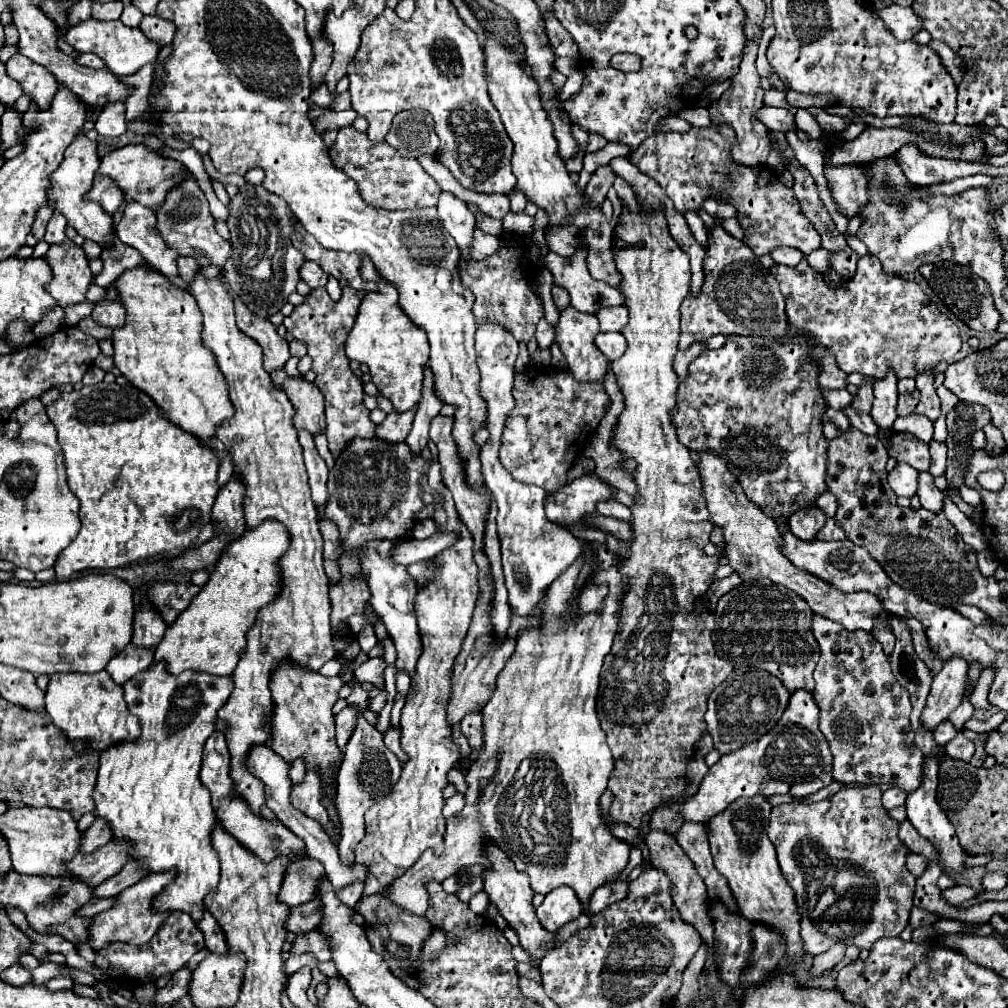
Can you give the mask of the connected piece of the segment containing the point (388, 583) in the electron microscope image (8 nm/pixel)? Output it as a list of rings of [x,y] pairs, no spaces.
[[[379,542],[379,546],[371,546],[371,554],[363,558],[363,566],[367,566],[367,582],[371,586],[371,606],[381,616],[389,632],[389,638],[393,640],[397,648],[395,666],[397,670],[403,670],[413,678],[417,670],[417,660],[423,652],[423,642],[417,630],[417,618],[415,618],[415,606],[413,606],[417,586],[415,582],[411,582],[411,576],[407,574],[405,566],[393,562],[391,548],[393,548],[391,542]]]

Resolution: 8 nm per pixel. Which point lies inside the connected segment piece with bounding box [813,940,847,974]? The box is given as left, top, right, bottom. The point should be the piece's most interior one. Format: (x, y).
(835, 954)

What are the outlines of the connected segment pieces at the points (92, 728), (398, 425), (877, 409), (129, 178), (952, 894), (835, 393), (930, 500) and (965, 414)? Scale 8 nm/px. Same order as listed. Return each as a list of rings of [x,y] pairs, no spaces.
[[[105,670],[97,674],[55,672],[45,694],[45,712],[57,728],[67,732],[75,746],[81,748],[83,742],[89,742],[91,748],[105,750],[115,742],[135,740],[141,734],[139,718],[129,712],[123,696],[123,688],[117,686]]]
[[[417,406],[407,410],[407,412],[393,410],[391,414],[387,414],[383,424],[377,426],[377,436],[387,440],[387,442],[403,442],[411,432],[415,412],[417,412]]]
[[[887,374],[887,378],[877,380],[873,384],[875,400],[871,418],[881,430],[891,430],[895,418],[897,418],[897,378],[895,374]]]
[[[129,144],[101,158],[99,176],[109,176],[123,190],[127,200],[135,200],[147,208],[153,208],[163,202],[163,194],[167,194],[171,184],[175,186],[175,182],[179,182],[181,170],[183,170],[181,162],[147,150],[145,144]]]
[[[955,885],[953,888],[943,890],[942,897],[951,905],[959,906],[965,900],[975,898],[978,891],[965,885]]]
[[[823,390],[823,396],[833,410],[843,410],[853,402],[853,394],[849,394],[847,390]]]
[[[919,472],[919,490],[917,490],[917,496],[919,496],[923,508],[927,508],[927,510],[941,510],[943,494],[933,484],[933,476],[929,472]]]
[[[957,402],[957,406],[947,414],[947,490],[961,490],[965,486],[965,476],[969,474],[969,464],[975,454],[971,446],[971,436],[991,422],[991,412],[979,404]]]

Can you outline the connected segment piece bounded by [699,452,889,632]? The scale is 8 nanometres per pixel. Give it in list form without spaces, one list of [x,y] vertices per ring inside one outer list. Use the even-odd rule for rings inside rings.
[[[701,454],[699,464],[701,480],[703,480],[703,492],[707,498],[707,506],[711,510],[711,522],[717,526],[723,526],[725,534],[725,556],[729,558],[729,564],[735,568],[735,572],[743,578],[743,581],[751,581],[759,578],[769,578],[775,584],[783,584],[795,594],[799,594],[815,614],[829,618],[833,622],[843,624],[847,630],[873,630],[873,614],[879,614],[881,618],[887,618],[889,612],[883,612],[879,598],[867,592],[855,592],[855,594],[843,594],[835,588],[831,588],[829,582],[823,582],[821,578],[799,570],[781,550],[783,536],[779,536],[779,530],[771,516],[767,516],[759,506],[755,506],[751,500],[745,498],[739,482],[735,476],[727,470],[721,458],[715,454]],[[733,488],[735,494],[729,490]]]

